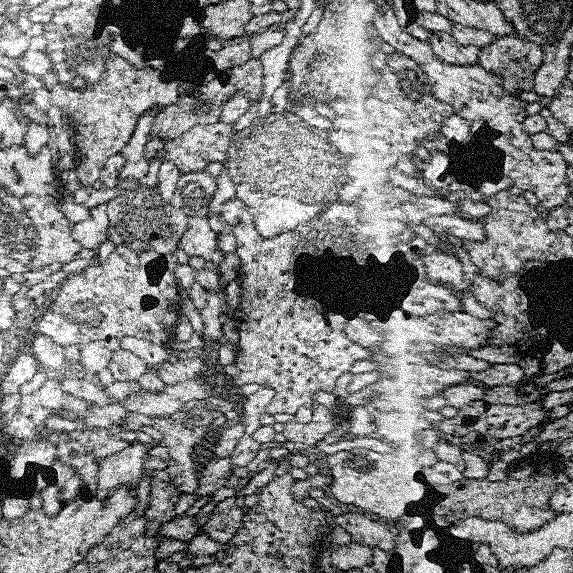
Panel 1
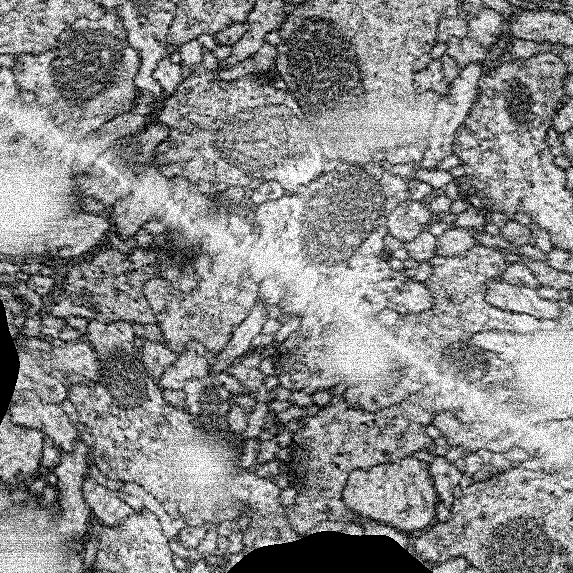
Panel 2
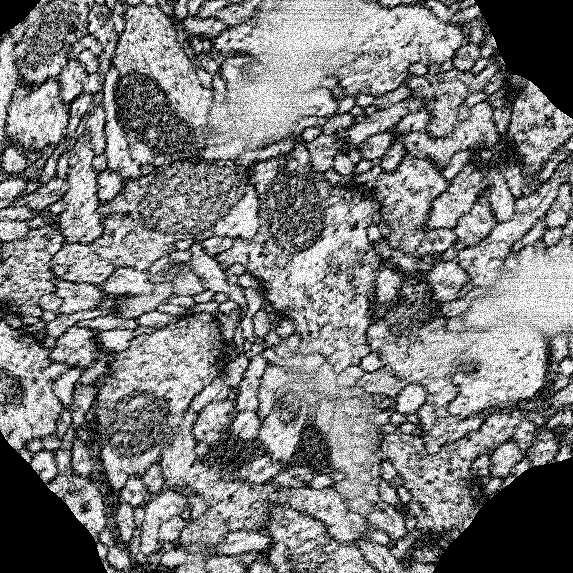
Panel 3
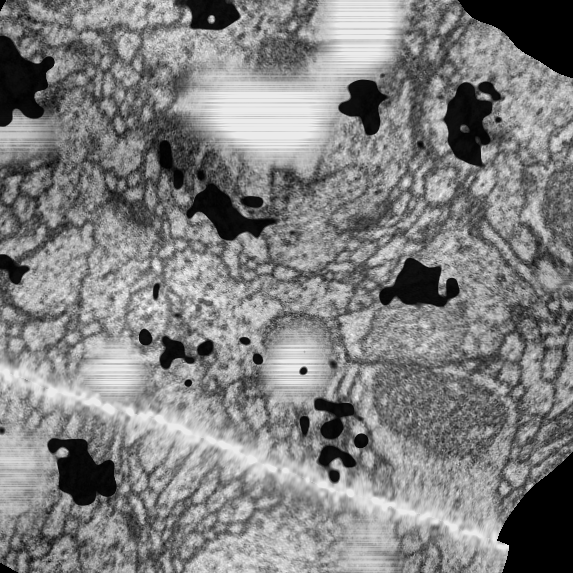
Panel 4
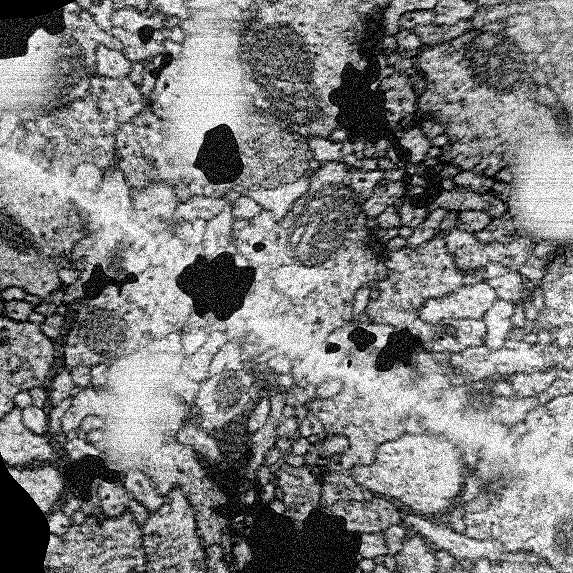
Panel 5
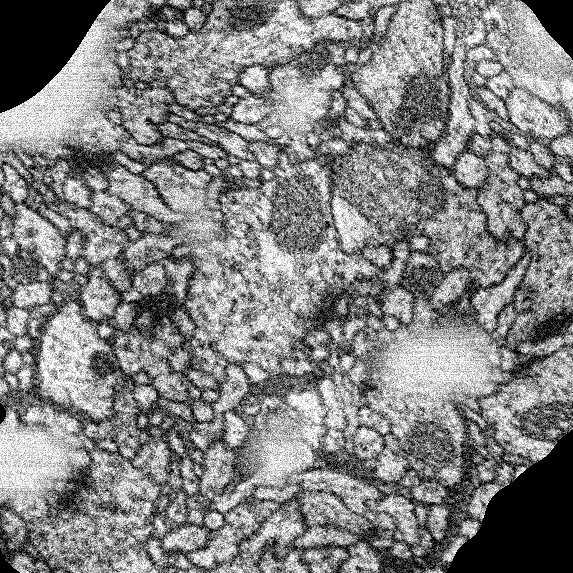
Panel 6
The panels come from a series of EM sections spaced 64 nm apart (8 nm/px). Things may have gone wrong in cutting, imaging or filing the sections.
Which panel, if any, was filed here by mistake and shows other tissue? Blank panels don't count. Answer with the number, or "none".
none

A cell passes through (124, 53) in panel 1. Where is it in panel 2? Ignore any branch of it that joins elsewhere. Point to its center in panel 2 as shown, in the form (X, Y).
(170, 75)

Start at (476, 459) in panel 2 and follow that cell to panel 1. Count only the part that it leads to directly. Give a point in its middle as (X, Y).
(450, 452)

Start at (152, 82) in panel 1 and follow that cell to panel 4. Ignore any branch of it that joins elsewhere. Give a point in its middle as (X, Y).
(505, 199)

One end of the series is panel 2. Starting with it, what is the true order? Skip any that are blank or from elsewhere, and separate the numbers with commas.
2, 4, 5, 3, 6, 1

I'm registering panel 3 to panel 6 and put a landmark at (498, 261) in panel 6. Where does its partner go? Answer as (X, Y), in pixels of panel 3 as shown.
(78, 265)

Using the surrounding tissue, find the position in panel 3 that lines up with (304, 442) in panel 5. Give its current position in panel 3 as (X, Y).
(379, 412)

